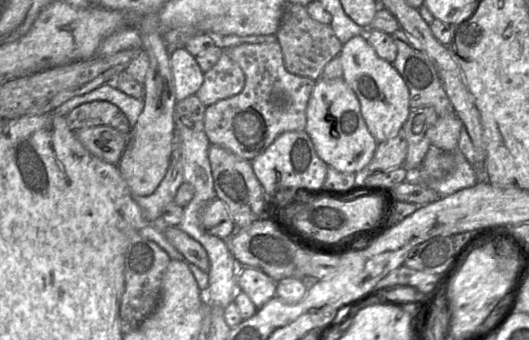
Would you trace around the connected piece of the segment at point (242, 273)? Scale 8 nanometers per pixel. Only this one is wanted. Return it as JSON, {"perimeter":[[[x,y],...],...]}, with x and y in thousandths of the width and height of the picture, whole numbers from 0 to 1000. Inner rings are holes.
{"perimeter":[[[450,782],[448,832],[486,906],[522,865],[522,829],[497,797],[478,785]]]}

